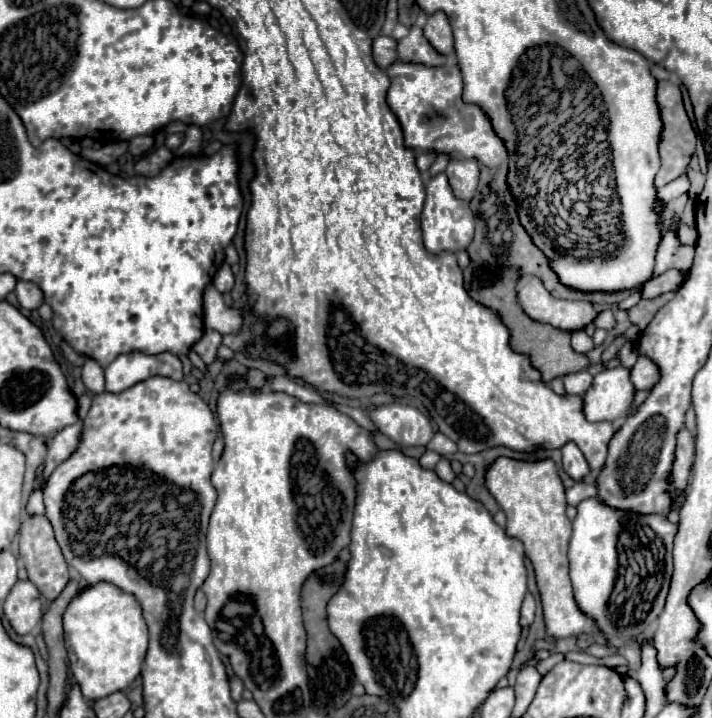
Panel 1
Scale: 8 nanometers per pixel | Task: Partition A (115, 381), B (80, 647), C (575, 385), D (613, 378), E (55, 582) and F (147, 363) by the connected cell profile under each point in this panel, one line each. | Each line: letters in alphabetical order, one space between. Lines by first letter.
A F
B
C
D
E

